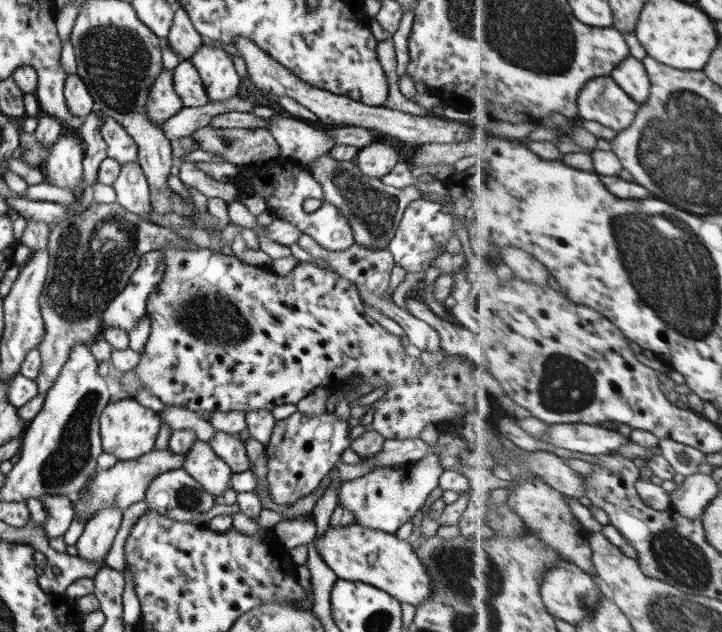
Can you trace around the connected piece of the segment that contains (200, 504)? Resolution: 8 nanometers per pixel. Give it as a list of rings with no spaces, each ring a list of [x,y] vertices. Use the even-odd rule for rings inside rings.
[[[183,468],[156,475],[144,500],[150,510],[177,522],[191,522],[220,502]]]

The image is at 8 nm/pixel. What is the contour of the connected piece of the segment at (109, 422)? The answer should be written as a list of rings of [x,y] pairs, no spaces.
[[[120,399],[106,404],[99,418],[99,435],[104,452],[114,454],[118,461],[134,460],[155,448],[160,432],[162,414],[144,407],[136,399]]]

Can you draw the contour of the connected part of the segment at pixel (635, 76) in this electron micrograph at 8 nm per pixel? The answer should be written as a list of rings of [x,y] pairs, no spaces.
[[[630,57],[624,61],[612,77],[624,88],[624,90],[636,99],[640,104],[646,103],[651,98],[653,84],[651,75],[646,70],[644,62],[638,58]]]

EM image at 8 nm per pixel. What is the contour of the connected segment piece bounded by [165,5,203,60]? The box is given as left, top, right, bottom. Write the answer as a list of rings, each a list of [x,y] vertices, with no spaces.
[[[177,5],[175,6],[172,28],[170,28],[165,43],[181,60],[190,60],[203,44],[202,37],[194,29],[188,13]]]

